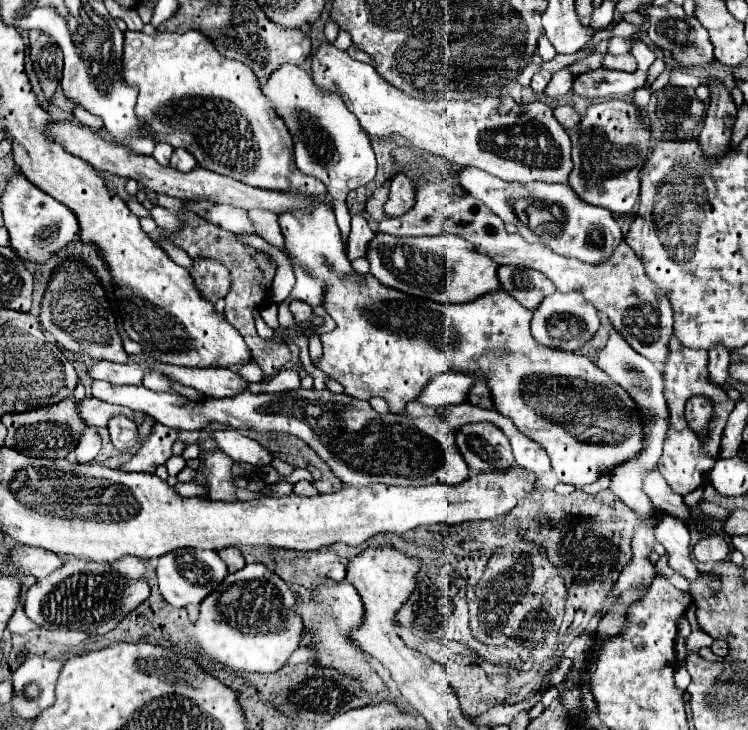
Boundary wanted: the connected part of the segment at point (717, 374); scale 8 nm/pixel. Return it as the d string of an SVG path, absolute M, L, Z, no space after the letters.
M720 344L720 348L710 348L710 378L716 384L724 384L728 380L728 366L730 366L730 350Z

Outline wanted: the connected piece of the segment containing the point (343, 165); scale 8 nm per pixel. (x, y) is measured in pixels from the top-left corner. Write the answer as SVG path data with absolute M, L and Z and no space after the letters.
M280 66L270 80L262 84L262 92L274 102L276 112L284 118L294 138L294 156L298 168L326 184L341 236L346 240L351 228L347 196L358 186L368 184L376 174L376 156L370 138L362 132L356 116L340 102L340 98L330 92L322 92L312 82L310 74L298 66Z

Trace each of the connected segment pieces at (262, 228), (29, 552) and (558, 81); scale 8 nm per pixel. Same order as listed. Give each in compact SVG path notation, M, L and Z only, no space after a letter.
M248 210L248 214L256 224L256 234L288 256L288 250L284 248L284 236L278 226L278 216L274 212L264 212L264 210Z
M12 546L8 558L12 562L12 572L20 572L24 576L34 576L34 578L44 578L62 566L60 556L44 548Z
M568 68L556 72L546 90L546 96L552 100L560 100L562 96L566 96L572 90L572 72Z

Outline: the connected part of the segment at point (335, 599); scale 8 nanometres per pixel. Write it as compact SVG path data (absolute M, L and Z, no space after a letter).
M324 582L322 586L318 586L316 590L312 590L312 598L300 600L296 612L302 616L304 626L308 630L314 632L314 646L318 648L316 660L324 666L332 666L336 670L346 672L348 676L354 676L362 682L362 688L368 694L378 694L384 688L388 688L386 678L378 676L376 668L366 660L364 652L358 650L358 646L354 642L348 640L348 632L354 630L356 626L360 626L362 616L364 616L364 608L362 608L362 600L358 596L358 592L354 590L352 584L336 584L336 582Z

